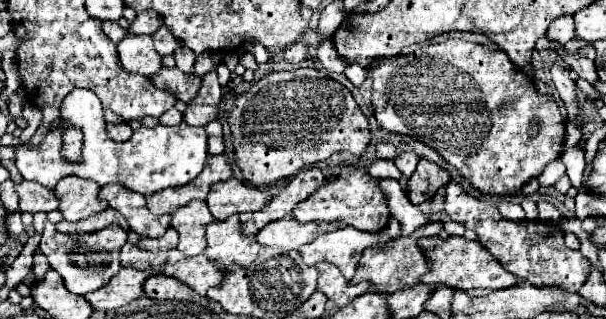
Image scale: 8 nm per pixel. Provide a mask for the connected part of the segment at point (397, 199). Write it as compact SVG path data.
M391 178L379 180L379 186L383 186L391 216L399 220L403 236L411 236L417 228L423 228L425 224L429 224L429 218L417 206L411 206L411 202L407 202L405 190L397 180L391 180Z

